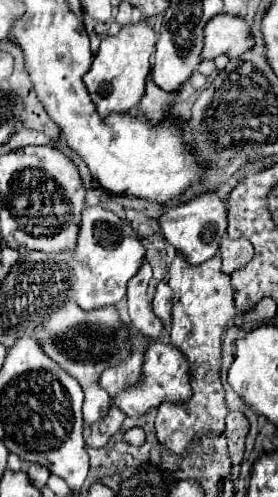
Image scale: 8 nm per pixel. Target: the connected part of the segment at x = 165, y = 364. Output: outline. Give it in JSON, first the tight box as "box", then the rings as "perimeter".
{"box":[111,341,191,417],"perimeter":[[[151,341],[145,353],[141,381],[131,389],[117,393],[111,401],[117,405],[127,417],[139,417],[147,413],[151,407],[159,407],[163,401],[185,401],[191,397],[191,379],[189,379],[189,361],[177,347],[163,341]]]}

